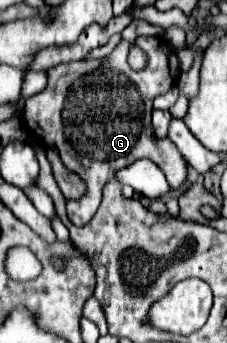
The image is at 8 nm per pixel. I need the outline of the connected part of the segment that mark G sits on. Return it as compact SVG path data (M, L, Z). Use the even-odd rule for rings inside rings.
M138 36L134 44L140 46L142 52L148 56L146 68L142 68L142 70L132 70L130 68L130 64L128 64L130 42L122 40L116 46L116 60L100 60L100 64L96 64L94 72L86 72L86 76L82 76L82 78L88 78L88 80L54 80L53 76L59 76L58 78L60 78L60 75L72 73L71 68L68 68L67 64L64 63L48 69L48 84L46 88L40 94L28 98L26 104L24 104L22 120L24 120L26 130L32 136L36 136L40 142L44 142L46 146L58 148L60 158L66 164L66 168L70 172L76 172L88 184L88 190L86 190L86 194L80 200L66 204L68 218L76 226L88 224L88 220L96 214L96 208L100 204L100 190L104 188L104 184L108 180L112 180L114 174L120 168L132 164L134 160L140 160L140 158L152 160L166 174L166 180L168 180L172 190L182 188L182 184L186 180L186 162L184 162L182 154L178 152L178 148L170 140L156 138L154 132L152 132L152 124L150 124L152 100L158 94L168 92L174 86L174 82L176 82L176 76L170 74L170 64L168 64L170 62L168 60L170 58L170 48L168 48L168 44L162 38L148 38L148 36Z

